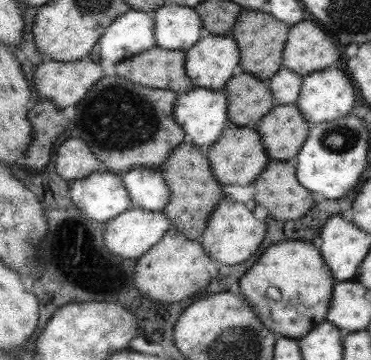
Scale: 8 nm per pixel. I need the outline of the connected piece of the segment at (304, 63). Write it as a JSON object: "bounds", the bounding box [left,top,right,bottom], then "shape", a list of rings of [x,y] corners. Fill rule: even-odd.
{"bounds":[281,22,342,76],"shape":[[[310,22],[290,26],[281,52],[281,66],[306,76],[328,68],[338,58],[342,48]]]}

